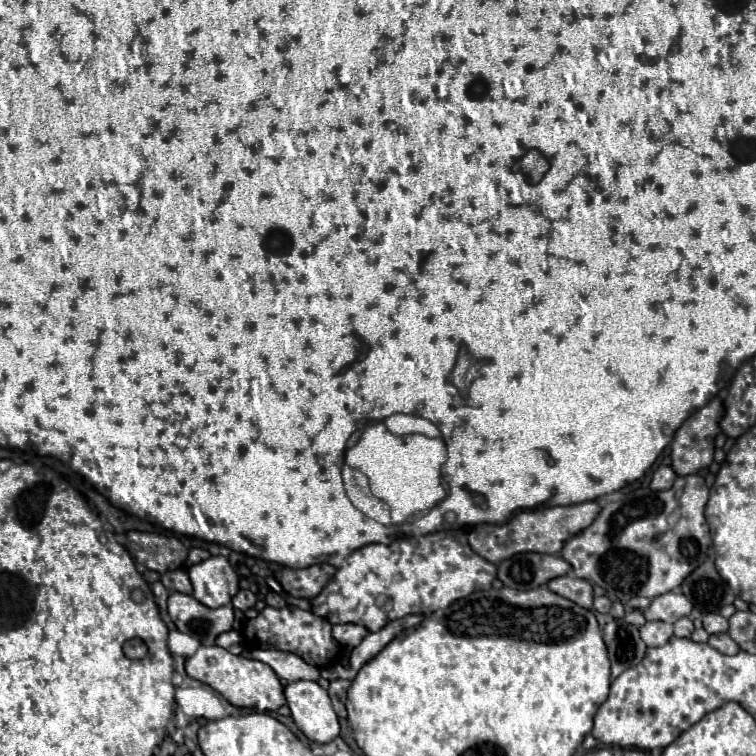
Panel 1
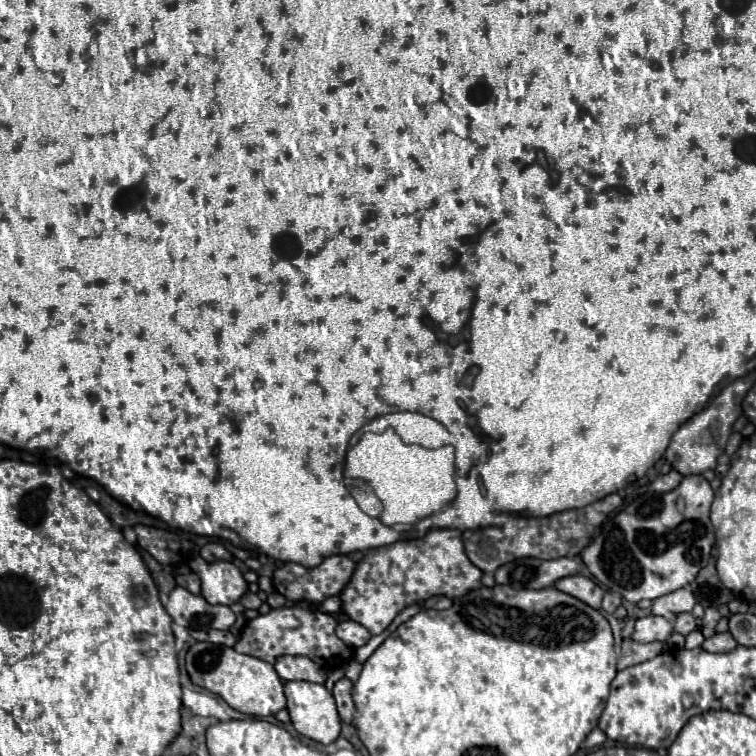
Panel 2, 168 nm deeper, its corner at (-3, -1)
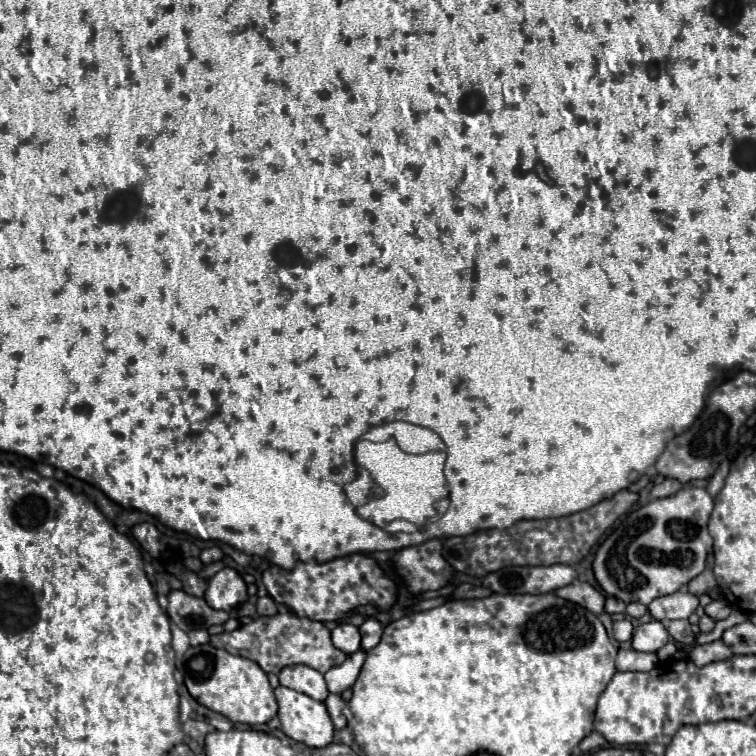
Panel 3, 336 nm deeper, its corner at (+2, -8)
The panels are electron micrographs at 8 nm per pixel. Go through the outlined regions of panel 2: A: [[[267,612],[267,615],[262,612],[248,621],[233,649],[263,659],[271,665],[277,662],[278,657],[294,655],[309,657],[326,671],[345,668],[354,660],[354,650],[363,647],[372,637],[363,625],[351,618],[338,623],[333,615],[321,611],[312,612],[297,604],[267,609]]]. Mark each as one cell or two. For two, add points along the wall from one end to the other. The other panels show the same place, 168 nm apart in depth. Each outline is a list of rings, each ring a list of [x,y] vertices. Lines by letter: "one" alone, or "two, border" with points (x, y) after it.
A: two, border (338, 623), (335, 627), (335, 633), (353, 650)

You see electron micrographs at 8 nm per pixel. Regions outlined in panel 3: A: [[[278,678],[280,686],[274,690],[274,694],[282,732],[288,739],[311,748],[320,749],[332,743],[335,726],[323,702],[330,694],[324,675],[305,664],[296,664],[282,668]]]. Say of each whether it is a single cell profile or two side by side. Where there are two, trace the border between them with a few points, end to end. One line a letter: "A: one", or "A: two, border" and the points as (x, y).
A: two, border (280, 685), (301, 691), (322, 701)

